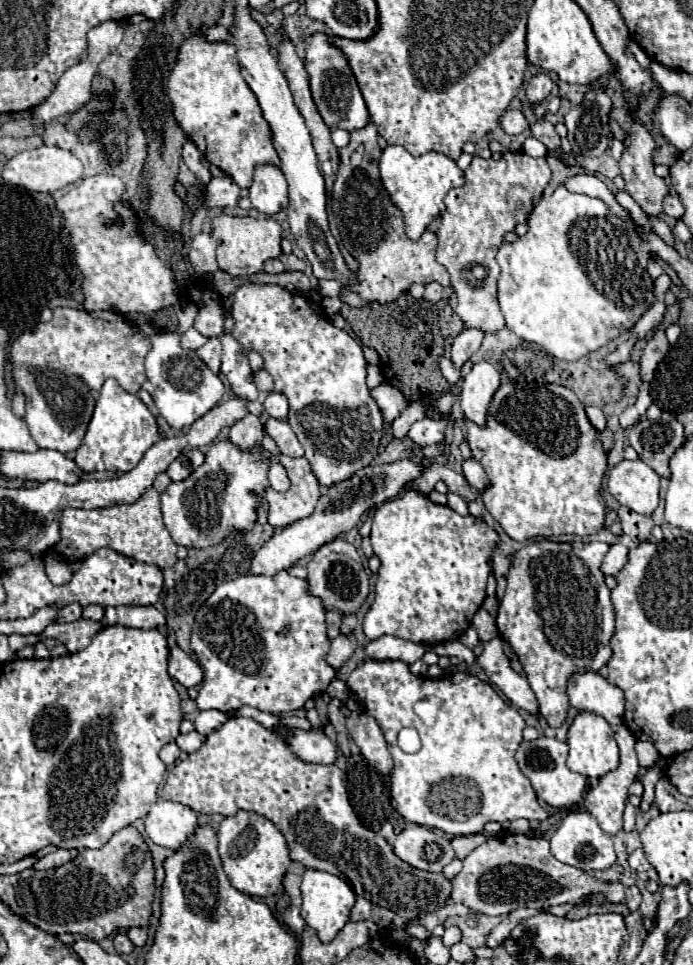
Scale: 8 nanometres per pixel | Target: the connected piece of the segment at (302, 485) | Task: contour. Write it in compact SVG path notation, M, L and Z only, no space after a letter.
M281 454L279 462L287 470L291 488L283 494L275 492L273 488L265 488L265 500L269 502L269 516L267 516L269 524L277 528L285 528L313 514L321 490L305 458L289 458Z

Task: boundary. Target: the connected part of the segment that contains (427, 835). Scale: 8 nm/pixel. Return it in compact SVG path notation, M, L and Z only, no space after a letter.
M417 824L397 834L393 852L409 866L425 872L441 872L455 858L447 836Z

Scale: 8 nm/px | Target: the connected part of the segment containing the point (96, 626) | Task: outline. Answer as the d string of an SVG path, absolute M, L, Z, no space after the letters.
M85 618L67 622L67 624L53 622L41 632L41 638L57 638L67 646L69 652L79 652L91 644L91 638L101 628L103 628L101 622L93 622L93 620L85 620Z

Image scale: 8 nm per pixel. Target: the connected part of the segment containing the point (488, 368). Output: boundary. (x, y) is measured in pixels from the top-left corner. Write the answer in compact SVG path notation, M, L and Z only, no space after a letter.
M479 362L471 368L461 384L461 408L467 420L477 426L487 426L487 410L493 394L499 388L499 372L489 362Z

